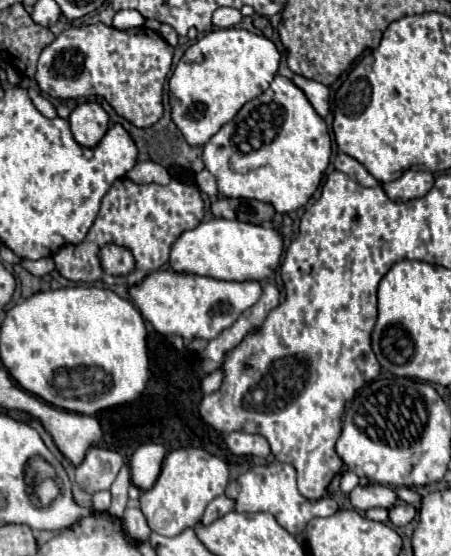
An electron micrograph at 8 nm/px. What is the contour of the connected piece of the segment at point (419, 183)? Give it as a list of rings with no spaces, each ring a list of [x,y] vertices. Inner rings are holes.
[[[408,169],[402,173],[400,179],[390,181],[384,185],[386,195],[392,201],[410,201],[410,199],[418,199],[424,197],[434,185],[434,175],[428,171],[414,171]]]

